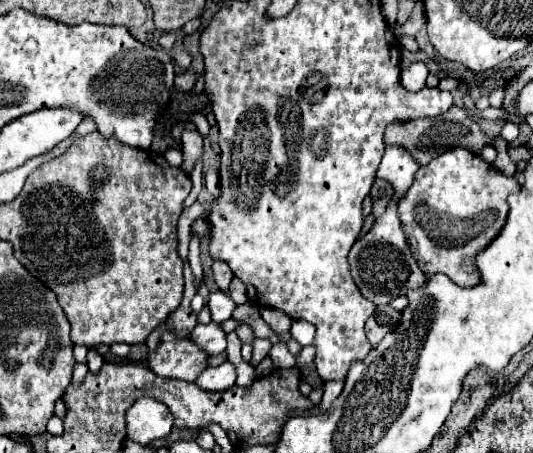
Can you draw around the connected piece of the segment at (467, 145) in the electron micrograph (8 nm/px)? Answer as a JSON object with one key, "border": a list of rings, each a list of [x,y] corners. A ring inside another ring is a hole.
{"border":[[[456,105],[446,113],[446,117],[390,125],[386,129],[384,139],[386,139],[388,145],[400,145],[400,147],[404,147],[416,159],[416,163],[420,167],[428,165],[432,159],[436,159],[438,155],[442,155],[442,153],[446,153],[450,149],[464,147],[464,149],[468,149],[472,153],[480,153],[482,145],[486,145],[486,137],[482,135],[482,131],[478,129],[478,125],[472,123],[470,117],[466,115],[466,111],[460,109],[460,107],[456,107]]]}

